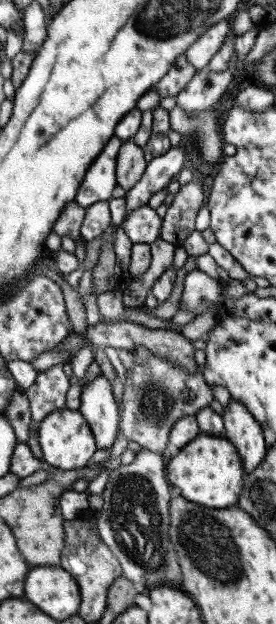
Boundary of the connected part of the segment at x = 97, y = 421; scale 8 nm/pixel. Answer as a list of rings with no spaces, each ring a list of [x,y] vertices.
[[[102,374],[87,383],[80,383],[78,412],[88,423],[96,449],[111,447],[119,421],[118,408],[113,400],[111,386]]]

